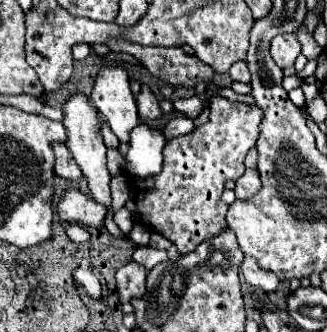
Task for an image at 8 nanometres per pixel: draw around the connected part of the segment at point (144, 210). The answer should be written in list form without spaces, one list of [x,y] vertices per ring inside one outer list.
[[[214,95],[210,99],[208,123],[184,137],[168,141],[164,147],[164,167],[158,175],[148,179],[128,177],[130,199],[126,201],[126,209],[132,221],[144,225],[148,231],[164,235],[180,253],[190,253],[204,239],[212,239],[220,235],[220,231],[226,231],[228,225],[224,215],[228,205],[220,199],[224,183],[228,179],[236,181],[244,173],[244,157],[260,135],[262,119],[264,113],[260,107]]]

